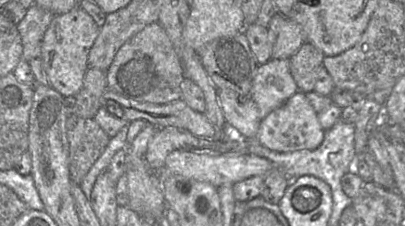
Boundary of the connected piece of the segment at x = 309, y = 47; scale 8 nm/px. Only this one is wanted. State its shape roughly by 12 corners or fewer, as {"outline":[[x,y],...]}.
{"outline":[[305,42],[290,57],[304,94],[314,90],[325,55]]}

